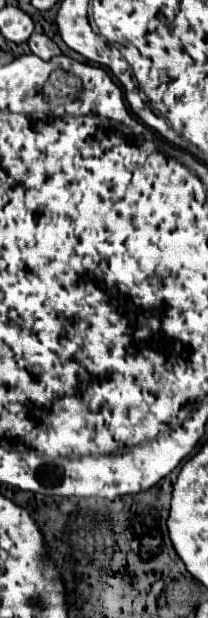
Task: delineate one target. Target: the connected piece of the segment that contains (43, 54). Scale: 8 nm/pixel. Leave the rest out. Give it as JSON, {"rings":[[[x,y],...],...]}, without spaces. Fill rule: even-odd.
{"rings":[[[31,34],[31,38],[27,40],[27,44],[29,44],[31,52],[33,52],[35,56],[43,58],[43,60],[49,60],[49,58],[61,54],[59,46],[57,46],[51,38],[47,38],[45,34]]]}

